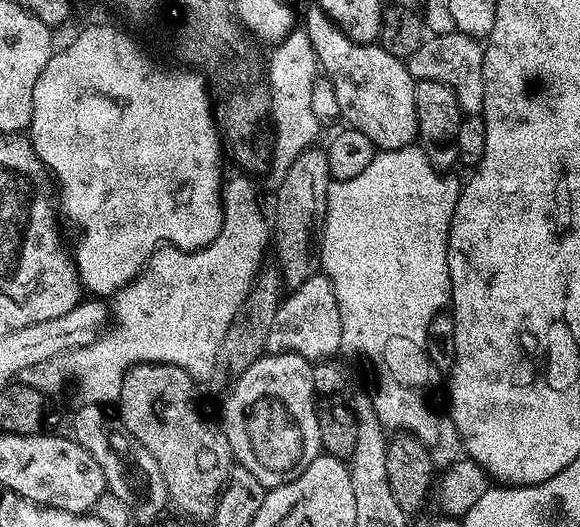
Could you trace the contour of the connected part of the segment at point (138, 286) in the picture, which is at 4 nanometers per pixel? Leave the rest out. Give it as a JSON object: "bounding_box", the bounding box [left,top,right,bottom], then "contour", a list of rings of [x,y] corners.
{"bounding_box":[19,173,270,404],"contour":[[[244,173],[227,180],[222,187],[224,212],[218,237],[210,246],[199,249],[181,249],[171,245],[157,249],[143,264],[135,279],[125,282],[117,290],[110,303],[110,326],[93,343],[82,349],[73,349],[65,355],[50,357],[50,361],[22,369],[19,382],[26,387],[38,389],[41,395],[51,397],[63,389],[64,383],[76,386],[76,395],[81,404],[99,404],[117,393],[117,384],[132,367],[143,363],[163,363],[184,369],[195,381],[211,380],[216,368],[218,349],[230,321],[246,301],[257,278],[265,266],[264,254],[270,251],[270,223],[264,220],[264,211],[260,208],[260,195]]]}

